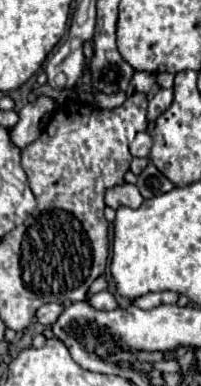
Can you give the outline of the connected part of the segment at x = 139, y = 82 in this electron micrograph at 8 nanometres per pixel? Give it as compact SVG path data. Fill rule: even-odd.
M137 71L137 73L133 75L133 79L131 79L129 89L131 89L131 91L143 91L143 93L147 93L147 91L153 87L153 83L155 83L155 75L153 75L153 73Z

